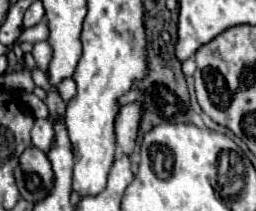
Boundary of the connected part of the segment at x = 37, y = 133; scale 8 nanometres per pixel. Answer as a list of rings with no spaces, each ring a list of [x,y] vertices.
[[[36,119],[32,127],[32,145],[36,145],[42,151],[48,151],[54,141],[54,129],[50,119]]]

